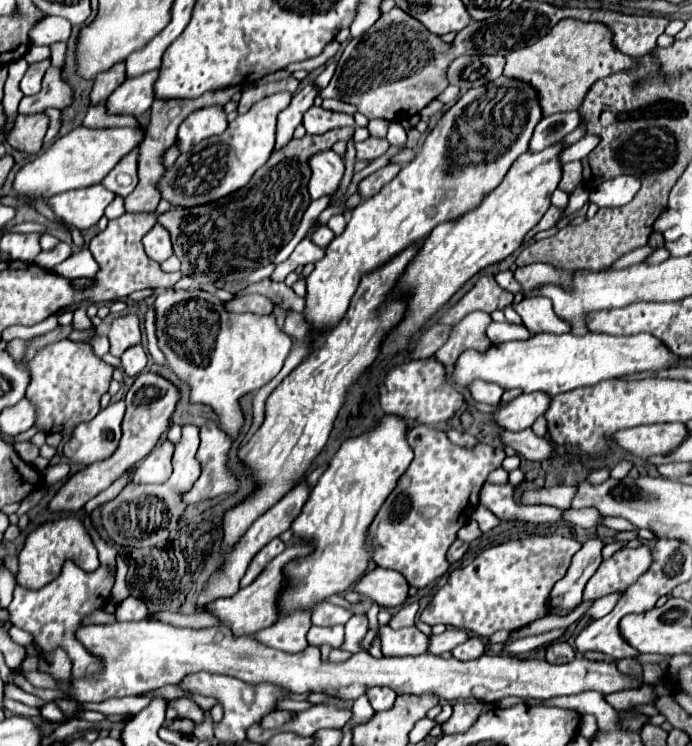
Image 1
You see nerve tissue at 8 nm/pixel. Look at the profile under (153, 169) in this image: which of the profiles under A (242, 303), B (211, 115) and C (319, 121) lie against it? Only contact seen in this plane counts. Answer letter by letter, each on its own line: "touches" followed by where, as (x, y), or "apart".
A: apart
B: touches (192, 113)
C: apart

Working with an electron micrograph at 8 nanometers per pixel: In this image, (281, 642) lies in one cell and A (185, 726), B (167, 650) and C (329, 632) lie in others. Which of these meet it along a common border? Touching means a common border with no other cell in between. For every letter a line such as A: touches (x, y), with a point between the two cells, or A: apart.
A: apart
B: touches (278, 649)
C: touches (306, 635)

